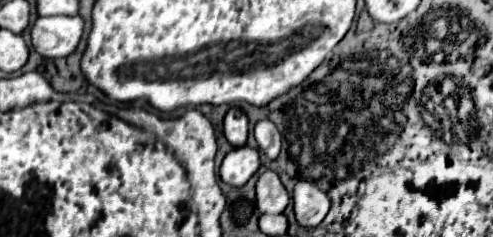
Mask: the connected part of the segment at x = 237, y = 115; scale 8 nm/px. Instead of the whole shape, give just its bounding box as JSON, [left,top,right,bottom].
[224,109,248,147]

